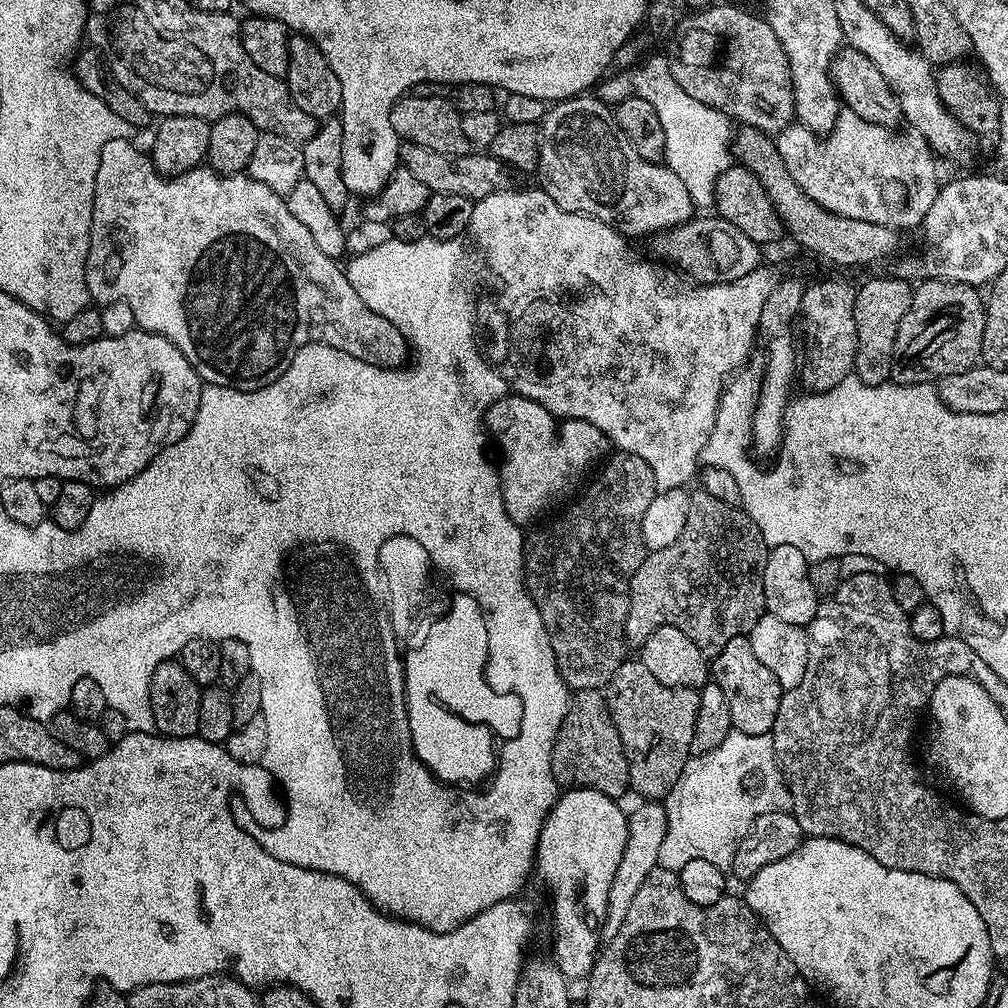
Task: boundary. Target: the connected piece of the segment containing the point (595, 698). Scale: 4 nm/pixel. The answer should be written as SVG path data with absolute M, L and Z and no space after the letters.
M581 688L571 693L568 709L552 747L552 773L561 789L589 788L613 798L629 791L628 763L612 721L605 693L599 688Z

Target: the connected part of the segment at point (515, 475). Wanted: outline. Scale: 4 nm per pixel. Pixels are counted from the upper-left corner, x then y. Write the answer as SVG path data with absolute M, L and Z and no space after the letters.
M515 394L495 400L488 407L486 428L504 459L499 470L506 514L521 526L535 525L547 508L566 499L576 487L579 489L585 483L584 475L610 452L606 434L598 426L559 419L550 410L538 406L538 402Z

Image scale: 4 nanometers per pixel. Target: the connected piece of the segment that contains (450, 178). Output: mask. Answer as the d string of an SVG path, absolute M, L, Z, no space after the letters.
M405 143L400 149L400 163L428 188L429 193L462 194L462 198L470 198L474 202L486 198L491 192L501 192L513 183L513 173L491 154L454 157L426 150L426 146Z

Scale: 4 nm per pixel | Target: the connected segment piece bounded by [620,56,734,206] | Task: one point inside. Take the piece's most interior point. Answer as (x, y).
(699, 147)

